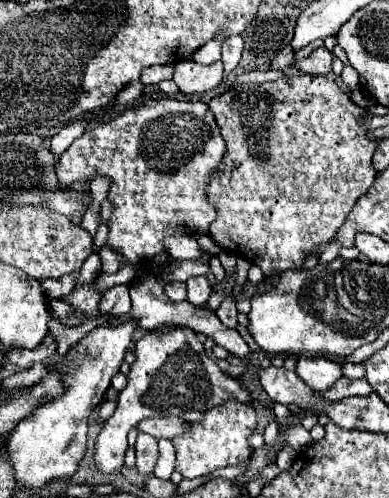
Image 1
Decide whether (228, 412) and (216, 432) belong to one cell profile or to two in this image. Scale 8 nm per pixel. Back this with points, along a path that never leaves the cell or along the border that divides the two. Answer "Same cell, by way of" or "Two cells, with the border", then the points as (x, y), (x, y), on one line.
Same cell, by way of (222, 421)

